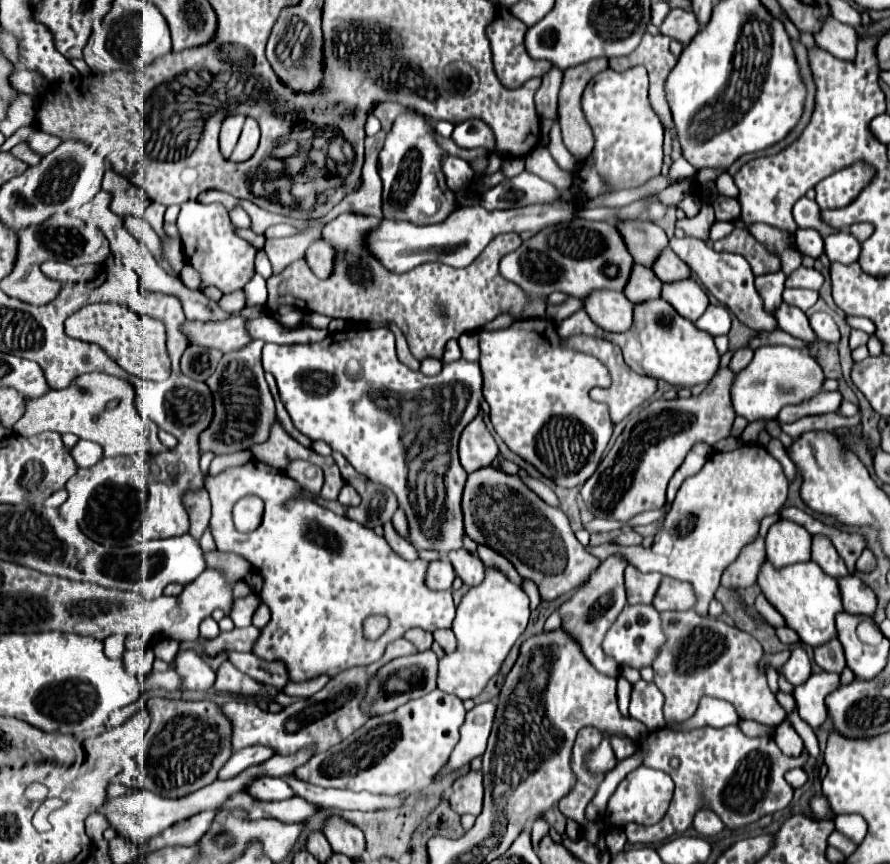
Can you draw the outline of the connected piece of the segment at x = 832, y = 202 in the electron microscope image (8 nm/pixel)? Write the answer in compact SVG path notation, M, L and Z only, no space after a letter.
M862 163L842 169L816 185L816 203L820 205L820 209L846 207L858 197L862 187L866 187L866 183L872 177L874 177L872 167Z

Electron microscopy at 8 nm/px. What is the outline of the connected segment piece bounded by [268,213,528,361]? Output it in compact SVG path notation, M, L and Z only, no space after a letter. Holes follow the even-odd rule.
M346 213L336 217L334 221L326 223L322 227L322 235L324 239L328 239L336 249L338 249L338 265L334 267L334 273L328 281L320 281L306 265L288 265L282 273L274 275L268 281L268 299L270 299L270 309L284 303L284 305L294 305L302 311L312 311L312 313L320 313L326 315L330 319L344 319L344 321L390 321L396 323L400 327L400 331L404 333L410 353L418 359L424 361L428 357L432 359L442 359L444 353L444 345L448 339L460 337L462 333L472 333L472 331L480 331L486 323L490 323L496 315L510 311L516 319L520 319L522 309L526 307L528 299L522 293L522 289L510 281L506 281L500 271L498 271L498 263L504 255L508 255L508 251L514 251L520 247L520 237L516 233L504 233L498 235L480 255L478 259L466 267L466 269L452 269L446 267L444 263L426 263L426 265L418 265L416 269L396 275L386 271L382 265L378 265L378 261L364 249L364 235L376 227L380 223L380 219L376 217L364 217L364 215L354 215L354 213ZM444 303L450 303L450 313L448 315L440 315L440 309L444 307Z

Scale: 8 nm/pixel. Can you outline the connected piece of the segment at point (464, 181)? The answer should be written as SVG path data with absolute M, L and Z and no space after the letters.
M454 155L444 157L442 169L444 169L444 175L446 175L448 187L452 191L466 189L470 185L472 177L474 177L474 171L470 169L470 163L464 161L464 159L460 159L460 157L454 157Z

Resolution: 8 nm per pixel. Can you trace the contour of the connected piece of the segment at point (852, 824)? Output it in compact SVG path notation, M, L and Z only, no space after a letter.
M836 815L834 825L836 825L836 831L852 839L856 845L860 845L866 835L866 821L860 815Z

